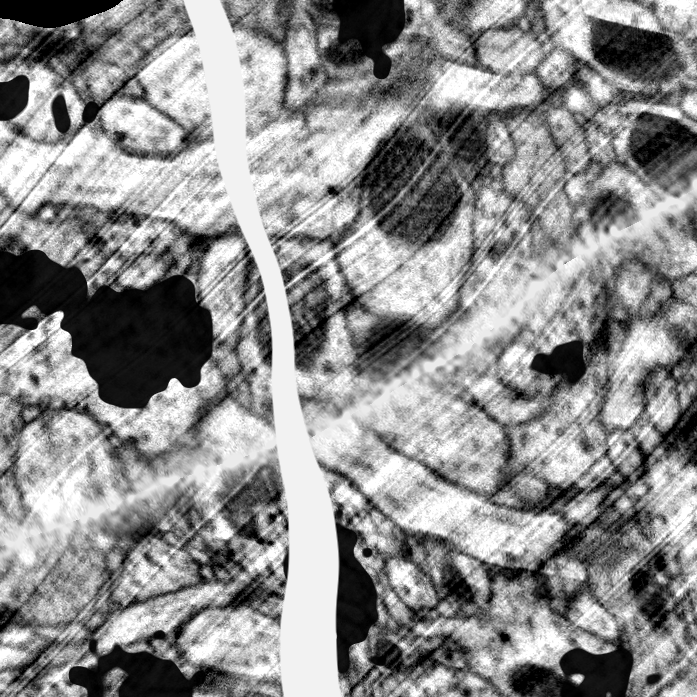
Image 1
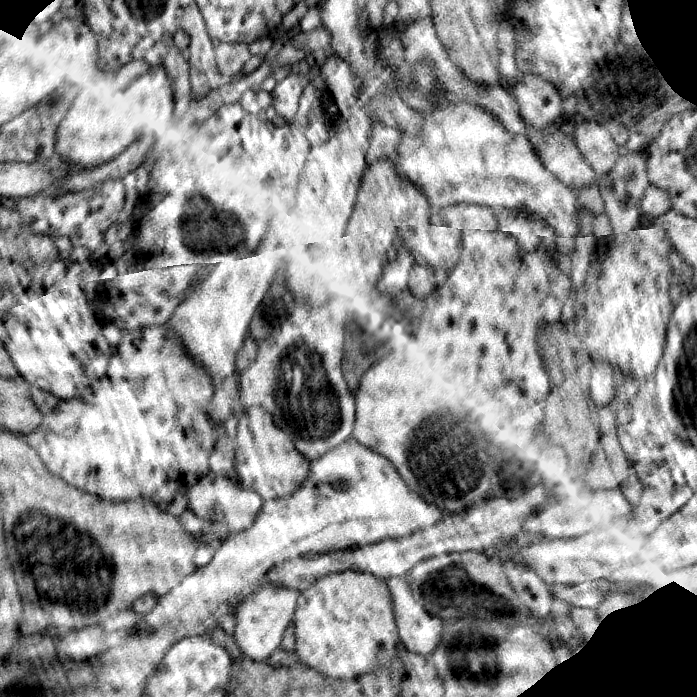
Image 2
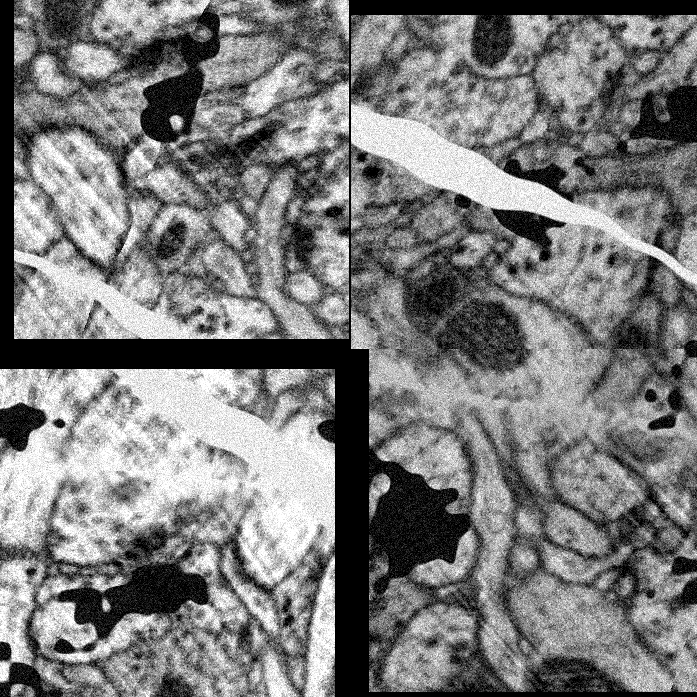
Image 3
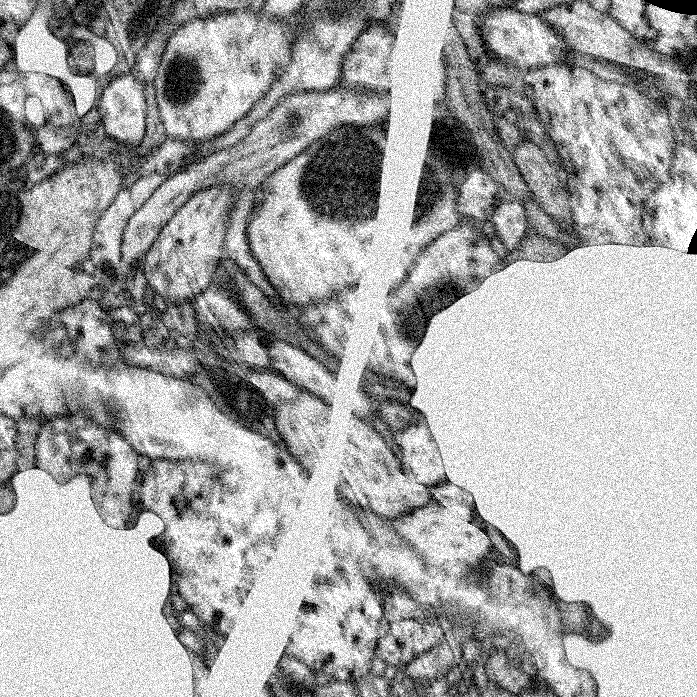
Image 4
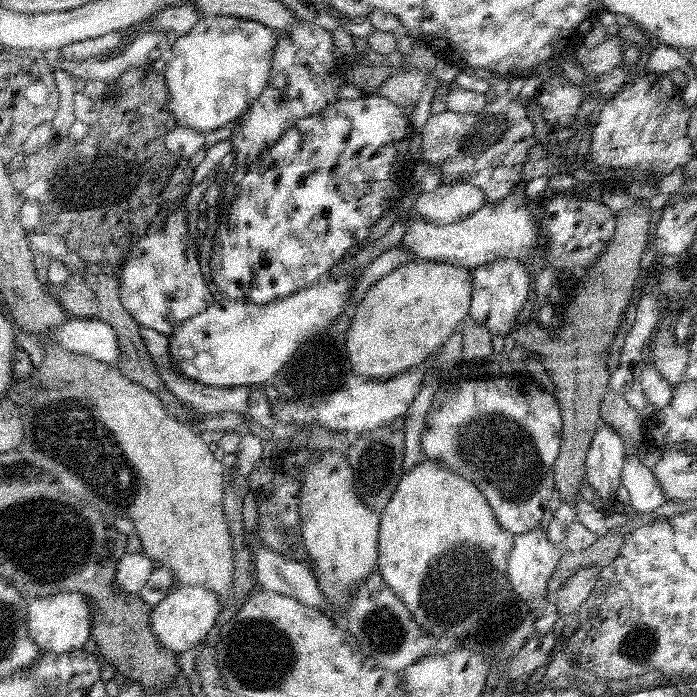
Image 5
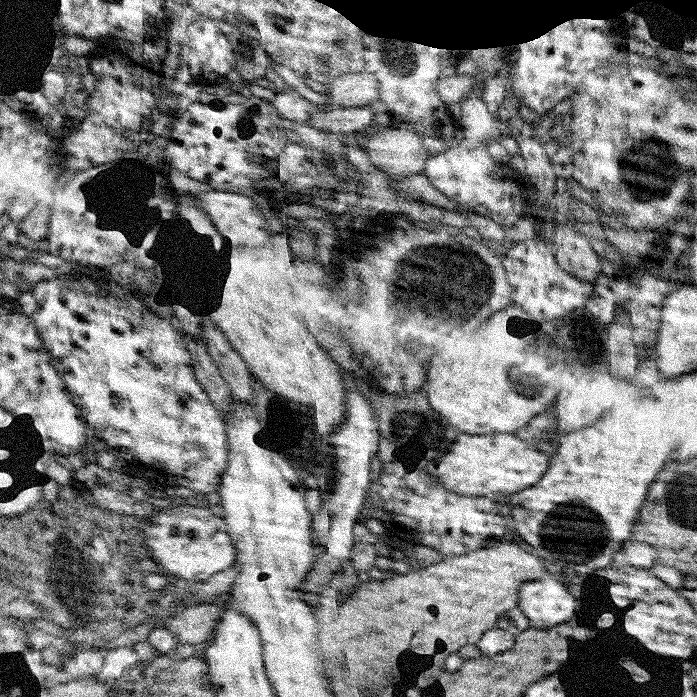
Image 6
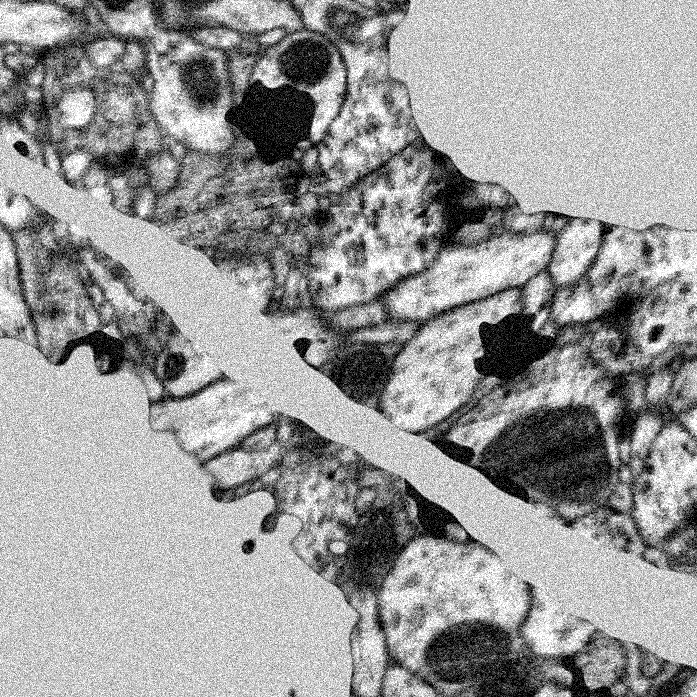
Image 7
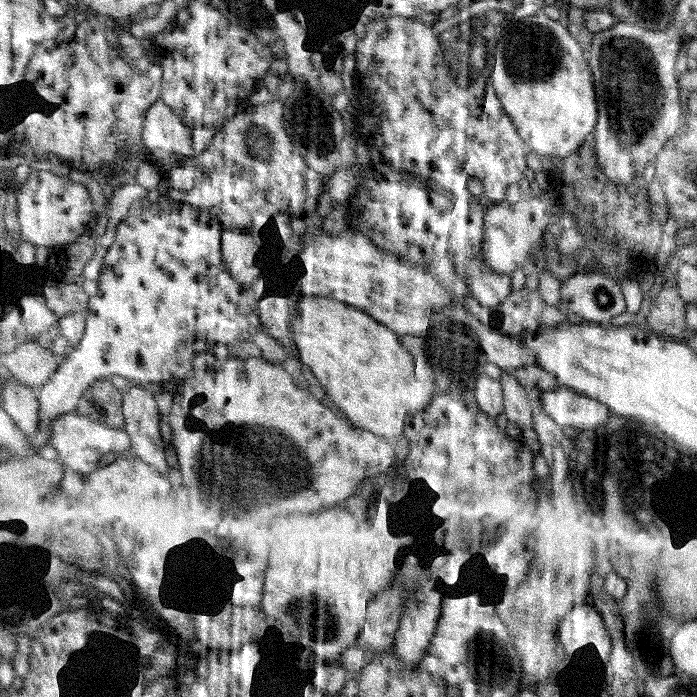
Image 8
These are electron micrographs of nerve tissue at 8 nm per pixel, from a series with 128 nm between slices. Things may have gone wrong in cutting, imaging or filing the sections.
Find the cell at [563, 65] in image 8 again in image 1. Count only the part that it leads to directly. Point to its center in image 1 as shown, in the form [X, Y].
[243, 643]

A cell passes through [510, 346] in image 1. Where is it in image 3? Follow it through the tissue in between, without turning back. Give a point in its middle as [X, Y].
[27, 224]

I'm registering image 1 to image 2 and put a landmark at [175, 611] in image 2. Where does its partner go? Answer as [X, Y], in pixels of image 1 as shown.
[65, 179]

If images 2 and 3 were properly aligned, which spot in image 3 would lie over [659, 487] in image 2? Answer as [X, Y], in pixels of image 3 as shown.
[394, 172]

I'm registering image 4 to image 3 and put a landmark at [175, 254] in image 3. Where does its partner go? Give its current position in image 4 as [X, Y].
[417, 594]

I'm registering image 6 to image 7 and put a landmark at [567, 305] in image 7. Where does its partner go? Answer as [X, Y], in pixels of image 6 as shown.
[262, 228]

